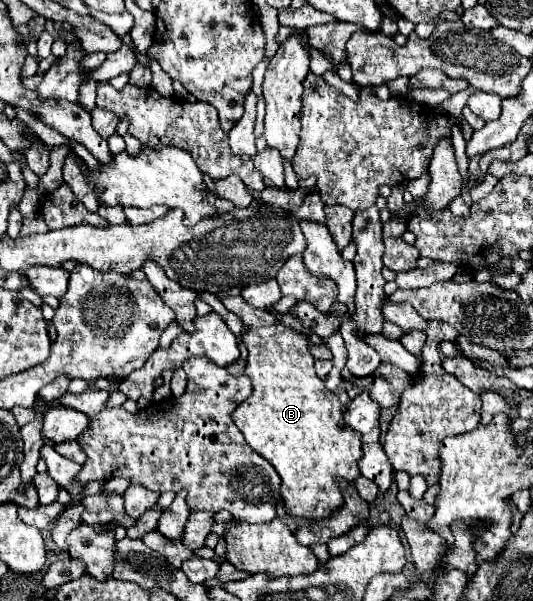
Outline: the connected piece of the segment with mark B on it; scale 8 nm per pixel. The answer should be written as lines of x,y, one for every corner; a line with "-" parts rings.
280,323
270,327
246,327
240,335
240,341
248,349
246,359
246,375
252,381
252,395
244,399
232,413
232,421
244,433
248,445
258,451
264,459
272,463
272,467
282,477
280,497
290,515
300,515
306,519
320,519
330,515
334,509
342,505
342,493
334,483
334,477
344,477
346,481
354,481
358,471
358,459
362,457
360,433
350,429
342,419
342,405
338,397
324,387
324,383
316,377
314,357
308,351
306,335
286,329

